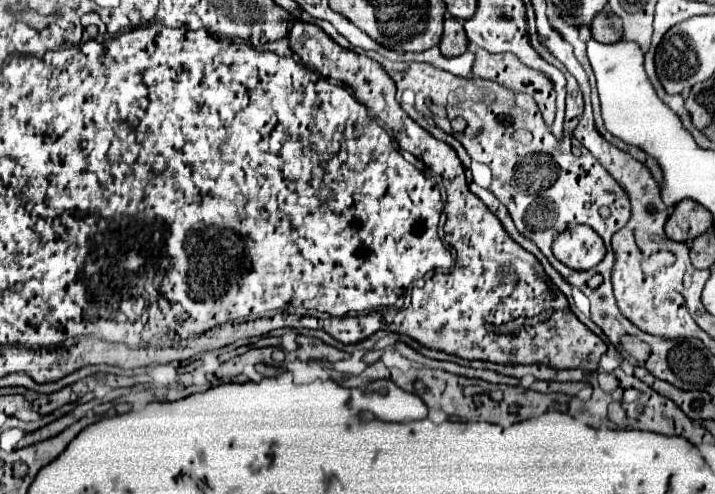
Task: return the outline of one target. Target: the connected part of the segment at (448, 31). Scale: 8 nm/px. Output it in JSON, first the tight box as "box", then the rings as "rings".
{"box":[439,18,467,56],"rings":[[[447,18],[445,20],[445,30],[443,38],[439,44],[439,50],[443,56],[459,56],[467,50],[467,38],[465,38],[465,28],[457,18]]]}

